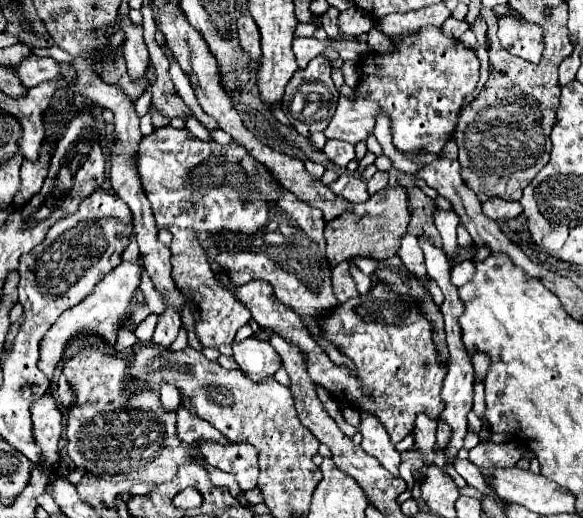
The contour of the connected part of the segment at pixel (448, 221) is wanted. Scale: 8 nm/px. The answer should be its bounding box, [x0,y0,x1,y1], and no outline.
[434,209,459,257]

